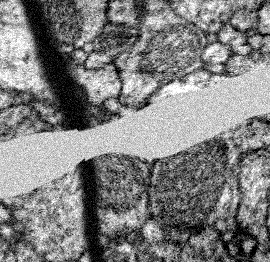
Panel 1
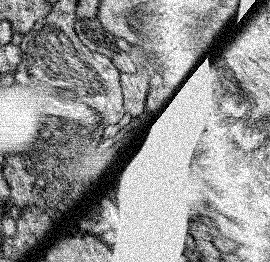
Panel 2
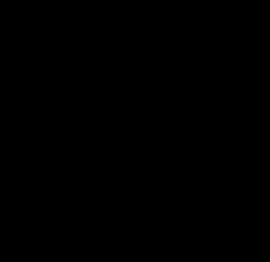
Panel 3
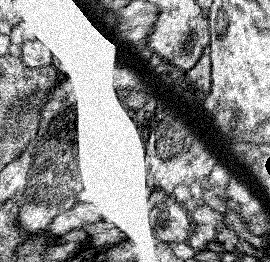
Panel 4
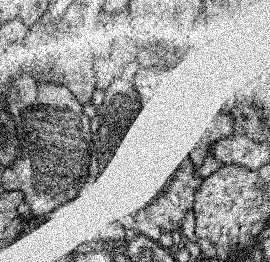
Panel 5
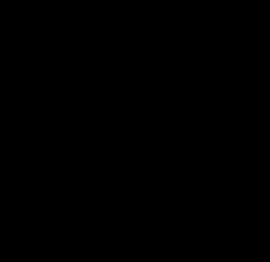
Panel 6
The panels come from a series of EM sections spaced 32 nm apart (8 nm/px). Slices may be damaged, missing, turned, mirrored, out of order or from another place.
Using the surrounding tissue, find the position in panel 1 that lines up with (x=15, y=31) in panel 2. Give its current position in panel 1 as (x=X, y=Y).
(x=216, y=32)

